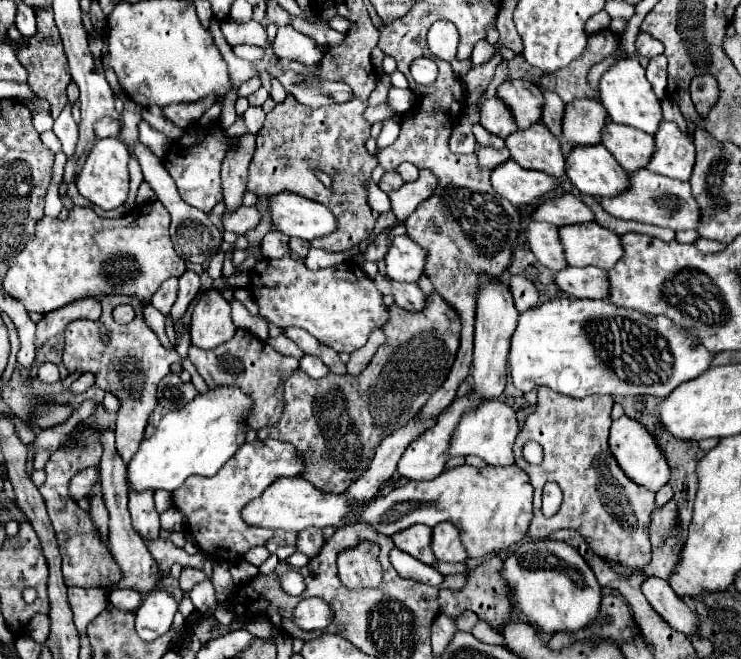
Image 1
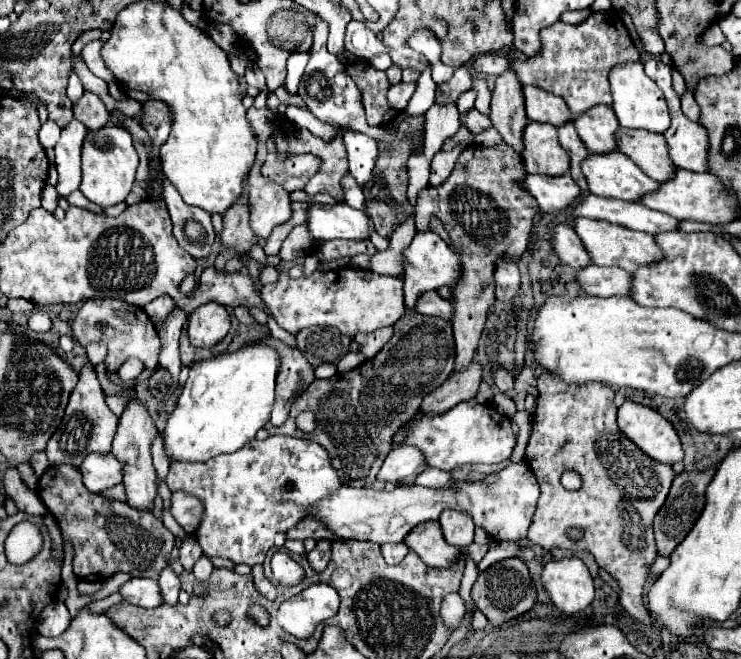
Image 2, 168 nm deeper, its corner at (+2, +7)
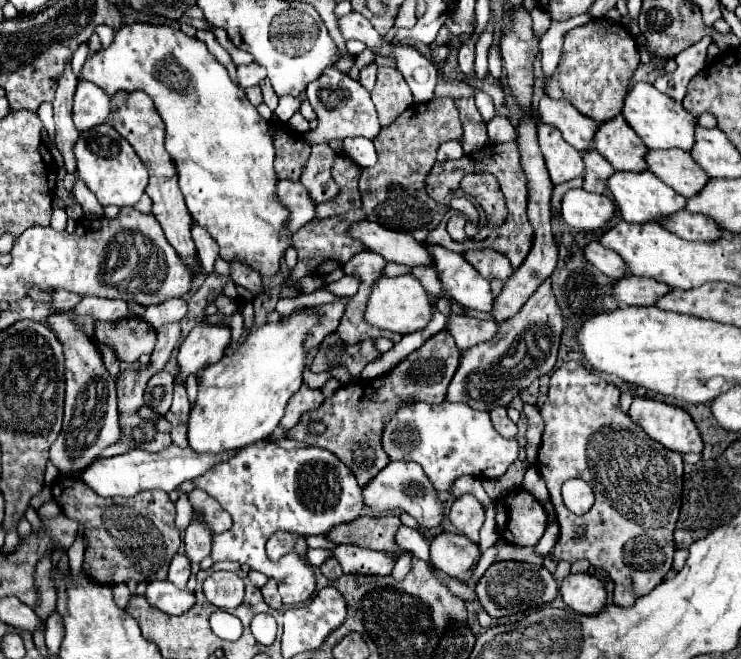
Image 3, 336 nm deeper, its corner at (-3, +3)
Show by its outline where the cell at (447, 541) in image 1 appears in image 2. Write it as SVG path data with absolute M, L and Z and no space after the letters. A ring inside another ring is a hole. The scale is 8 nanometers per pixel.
M445 510L439 516L439 524L443 528L443 536L449 544L457 546L457 548L467 548L473 542L473 518L469 516L469 512L461 512L461 510Z

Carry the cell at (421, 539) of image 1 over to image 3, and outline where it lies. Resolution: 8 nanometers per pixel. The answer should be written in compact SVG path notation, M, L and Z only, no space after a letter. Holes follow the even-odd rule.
M442 532L430 540L430 562L436 570L456 578L456 580L468 580L472 572L472 564L480 560L478 546L462 534Z

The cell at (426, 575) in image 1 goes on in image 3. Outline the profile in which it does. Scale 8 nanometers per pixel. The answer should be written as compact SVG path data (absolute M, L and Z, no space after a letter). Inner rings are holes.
M336 546L332 548L334 558L342 564L346 574L392 574L396 556L390 552L374 552L358 546Z

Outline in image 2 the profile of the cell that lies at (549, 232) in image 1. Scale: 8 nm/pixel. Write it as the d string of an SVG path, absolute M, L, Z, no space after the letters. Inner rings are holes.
M557 224L555 232L553 232L553 248L555 254L569 266L573 268L585 268L591 264L591 256L587 254L583 242L579 240L579 236L575 234L575 230L567 224Z

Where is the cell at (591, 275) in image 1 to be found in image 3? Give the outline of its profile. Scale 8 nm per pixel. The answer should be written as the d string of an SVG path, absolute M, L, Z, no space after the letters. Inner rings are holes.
M632 274L614 282L614 300L622 306L652 306L666 292L670 292L666 284Z

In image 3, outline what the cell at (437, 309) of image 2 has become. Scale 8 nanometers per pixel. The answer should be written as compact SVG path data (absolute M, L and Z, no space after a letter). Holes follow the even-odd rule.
M450 314L446 318L446 328L454 336L458 348L468 350L480 342L494 338L498 324L492 320L478 320L478 318L470 318L470 316Z

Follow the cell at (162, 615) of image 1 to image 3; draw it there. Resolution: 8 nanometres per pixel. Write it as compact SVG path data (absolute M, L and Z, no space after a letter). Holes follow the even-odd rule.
M176 554L174 560L170 562L170 570L168 570L168 580L176 586L176 588L184 588L186 582L190 578L190 560L186 556Z

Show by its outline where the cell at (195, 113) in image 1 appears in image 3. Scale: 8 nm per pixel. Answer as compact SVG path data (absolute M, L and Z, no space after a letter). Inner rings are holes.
M132 92L128 96L126 106L118 108L112 112L110 116L112 126L132 144L132 148L136 150L136 154L140 156L140 160L146 164L150 180L146 186L146 194L152 198L154 206L152 206L152 214L156 216L156 220L160 222L166 240L178 250L178 254L186 260L186 264L190 268L194 268L194 272L198 274L202 268L196 260L196 248L194 242L190 238L190 212L184 204L184 196L178 188L178 176L176 176L176 168L172 164L172 158L168 156L168 152L164 150L164 122L158 114L158 110L154 108L154 102L144 94L144 92Z

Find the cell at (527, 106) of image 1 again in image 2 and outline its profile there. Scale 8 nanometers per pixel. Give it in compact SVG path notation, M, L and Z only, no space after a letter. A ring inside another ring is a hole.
M525 86L525 106L527 106L527 118L533 122L547 122L555 128L567 124L573 120L573 114L569 112L563 98L545 92L537 86Z

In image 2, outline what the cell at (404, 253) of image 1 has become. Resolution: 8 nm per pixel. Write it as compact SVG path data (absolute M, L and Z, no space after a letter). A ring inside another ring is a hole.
M417 232L411 246L405 250L405 304L415 312L417 298L429 290L439 290L441 286L453 288L461 278L461 256L455 254L447 242L435 232Z

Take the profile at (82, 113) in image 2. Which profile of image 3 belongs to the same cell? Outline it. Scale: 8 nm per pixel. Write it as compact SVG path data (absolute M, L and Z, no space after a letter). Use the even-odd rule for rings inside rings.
M80 82L74 94L74 124L78 130L88 132L90 128L96 128L98 124L106 122L110 118L112 104L110 96L102 92L96 84Z

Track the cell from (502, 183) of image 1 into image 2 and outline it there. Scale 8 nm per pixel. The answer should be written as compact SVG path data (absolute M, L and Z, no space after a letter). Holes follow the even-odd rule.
M527 174L525 188L537 198L543 212L559 212L577 204L581 188L573 182L569 174L563 176L541 176Z

